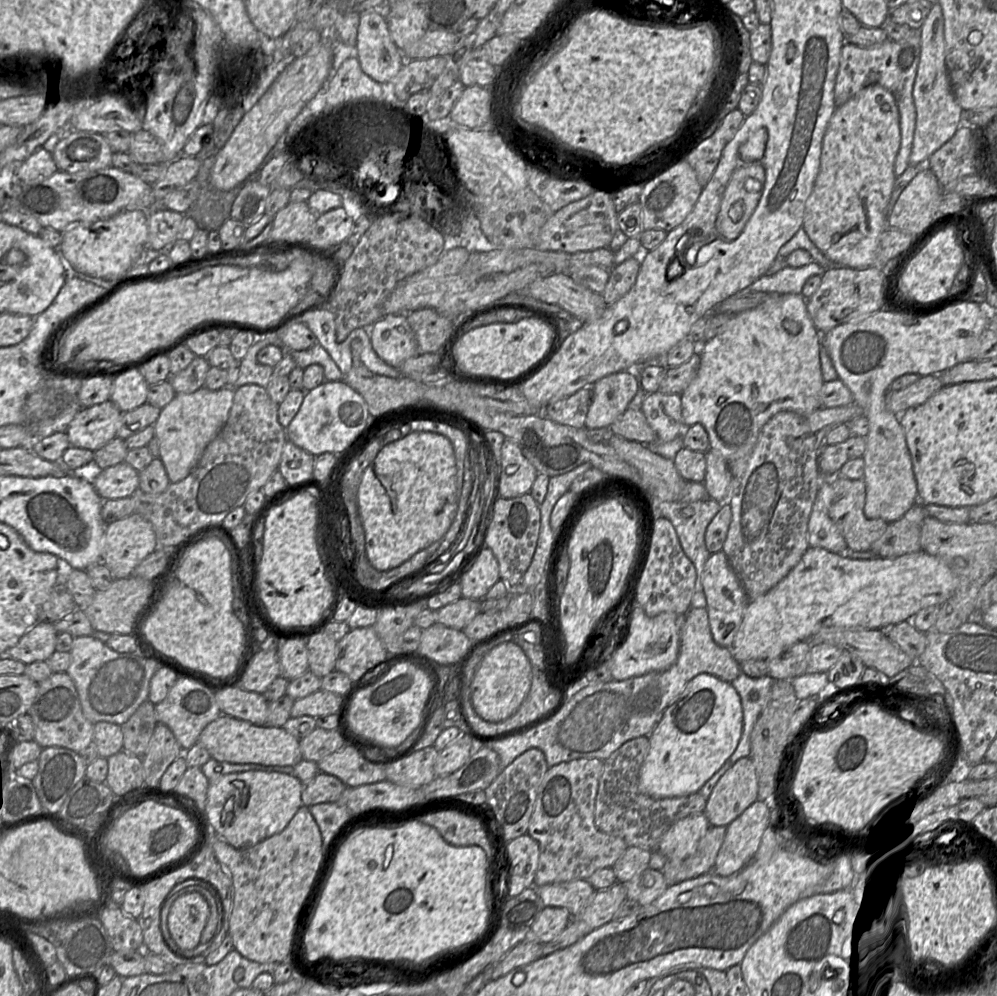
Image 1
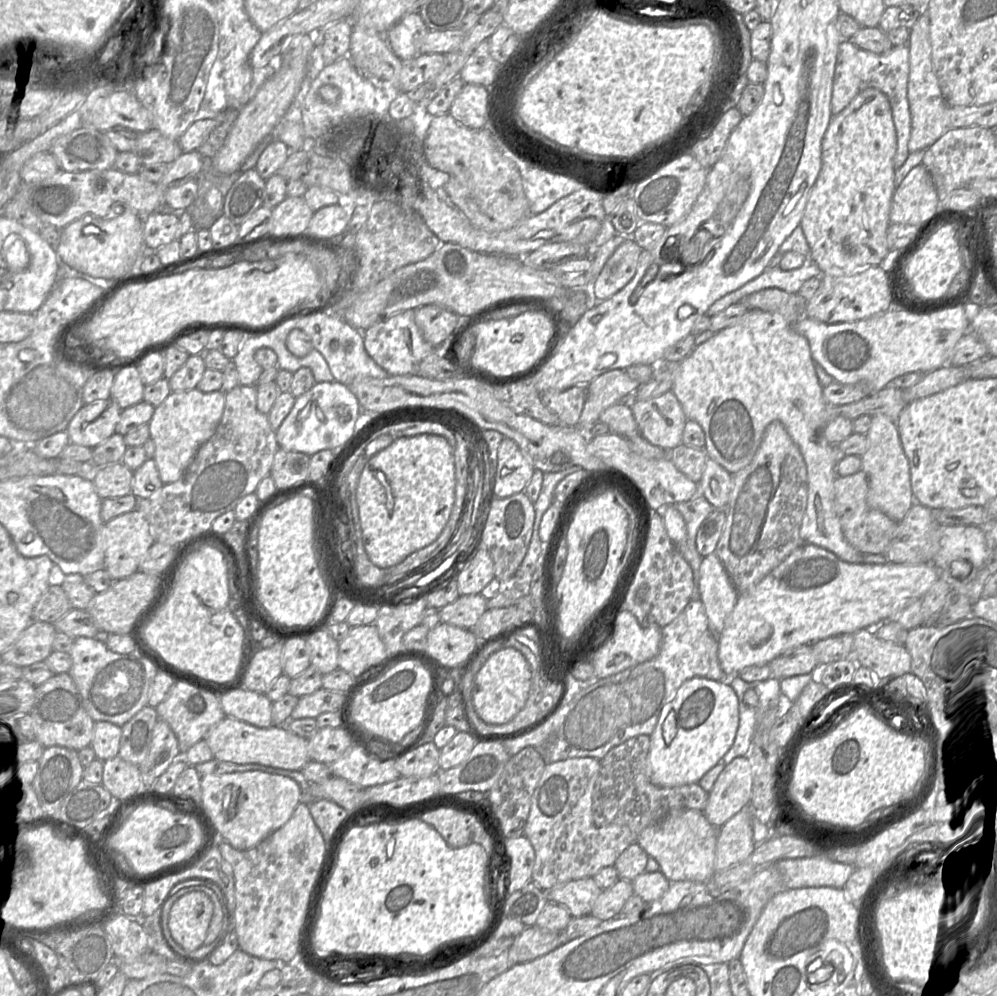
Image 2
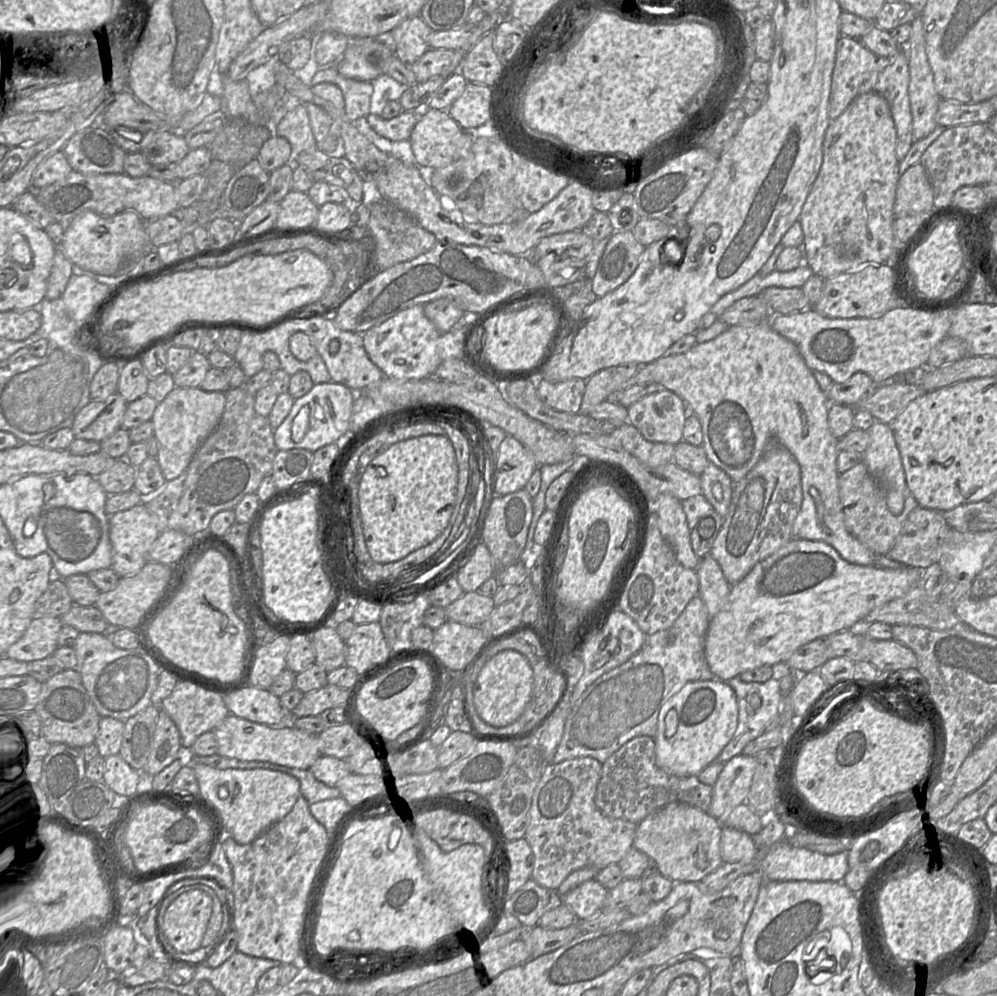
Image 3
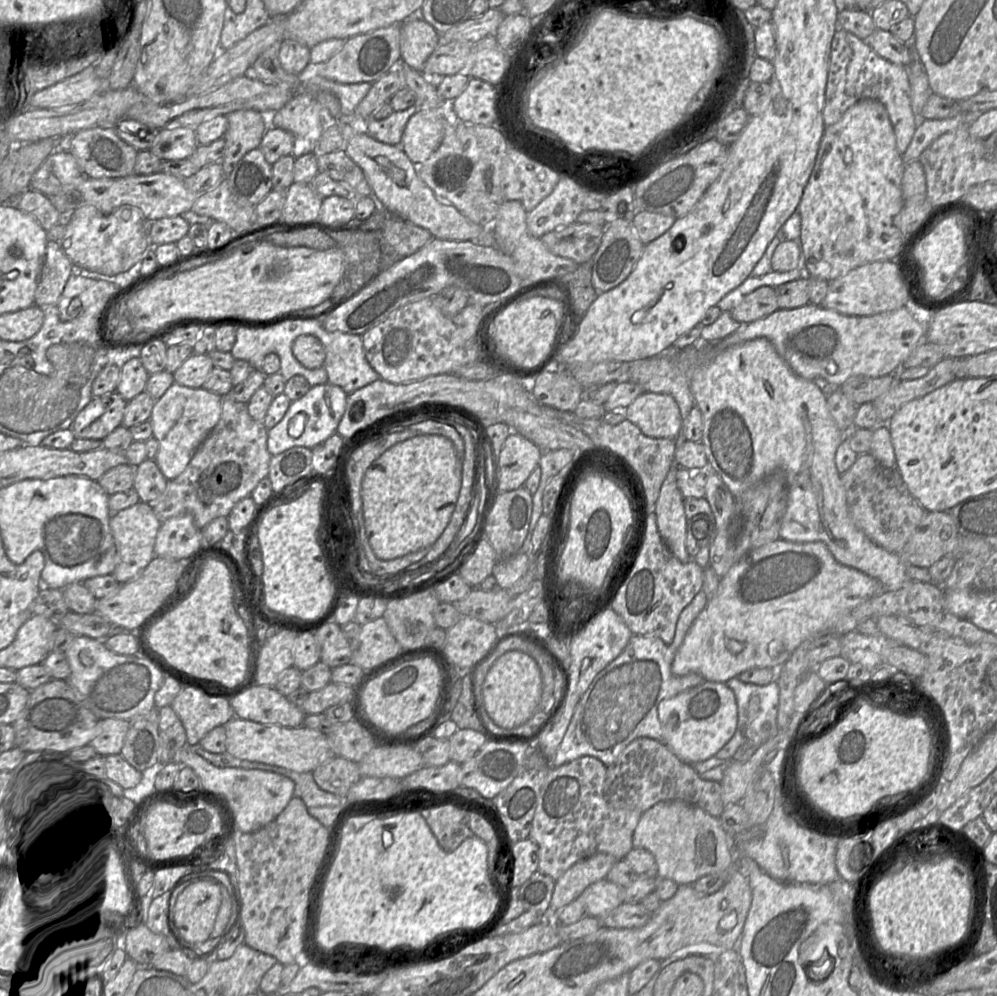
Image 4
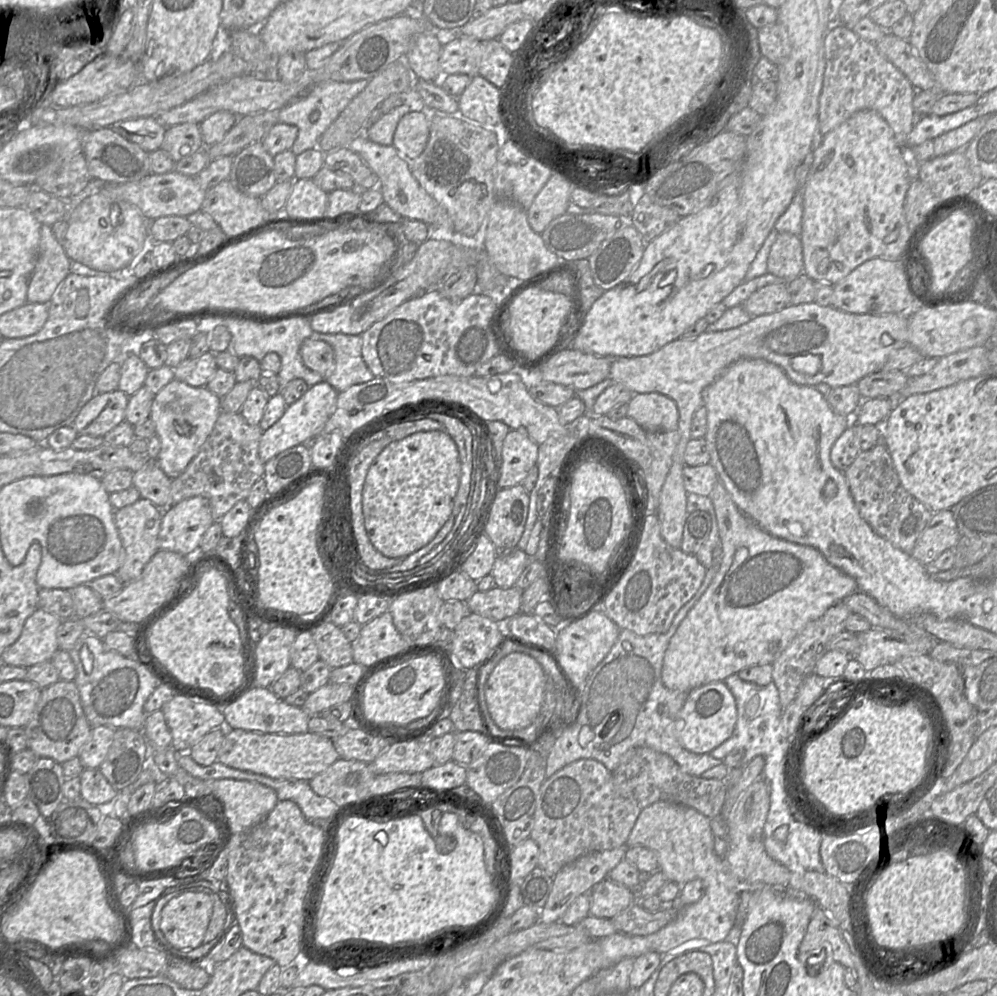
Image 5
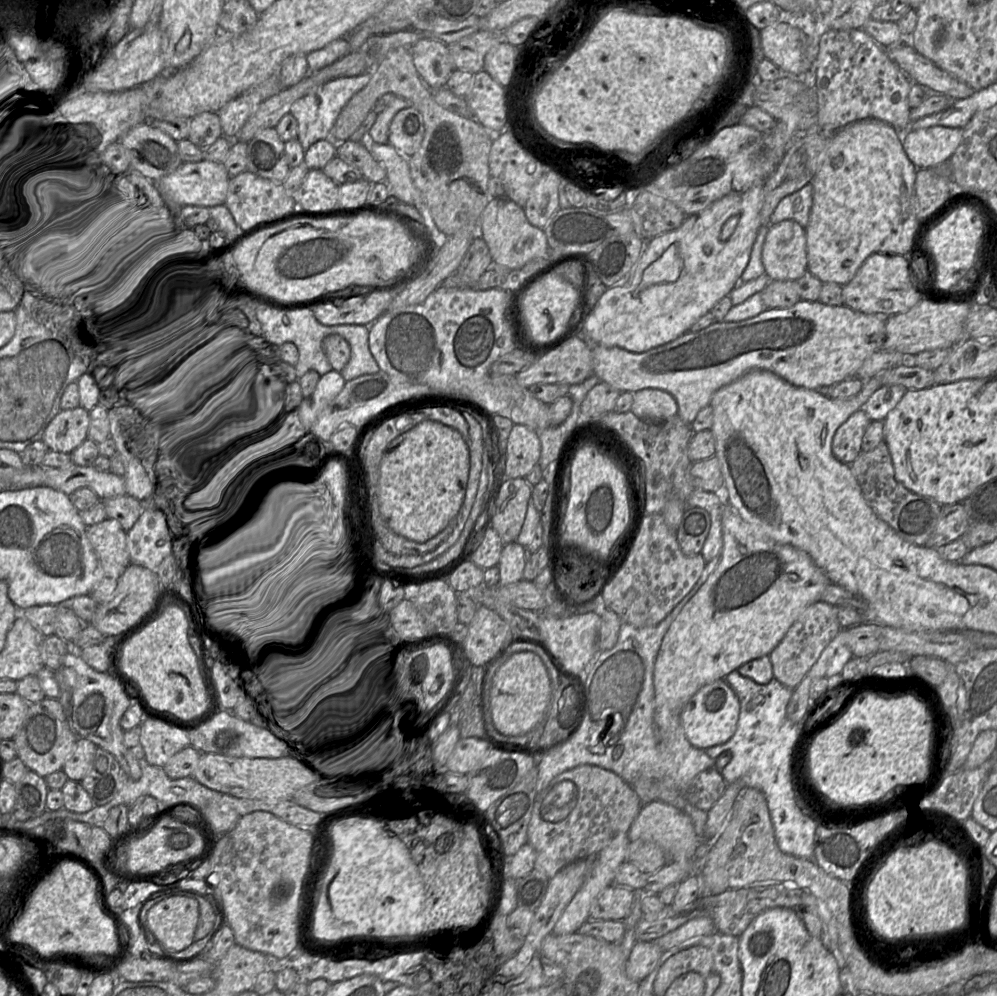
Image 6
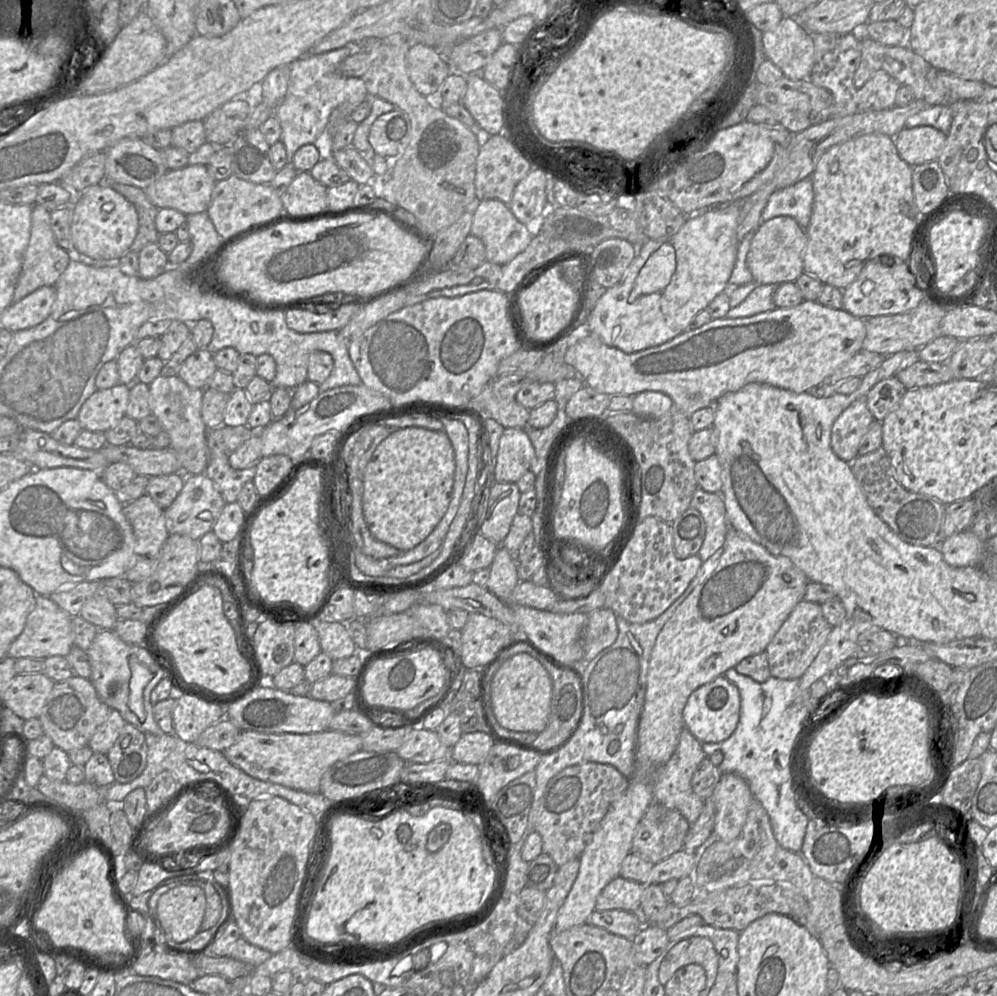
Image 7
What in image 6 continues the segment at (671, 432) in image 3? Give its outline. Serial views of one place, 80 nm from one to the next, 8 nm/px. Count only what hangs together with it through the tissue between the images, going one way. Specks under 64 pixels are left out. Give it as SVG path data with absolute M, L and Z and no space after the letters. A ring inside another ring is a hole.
M646 388L633 393L630 411L642 420L663 422L678 414L678 404L668 392Z

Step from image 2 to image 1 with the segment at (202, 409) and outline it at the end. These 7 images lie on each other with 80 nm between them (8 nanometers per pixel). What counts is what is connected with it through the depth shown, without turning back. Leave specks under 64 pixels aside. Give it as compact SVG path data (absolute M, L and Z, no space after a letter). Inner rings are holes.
M225 386L219 390L201 387L194 393L179 393L164 407L155 422L154 437L158 442L158 456L168 485L185 479L196 467L206 447L220 433L233 405L235 389Z

